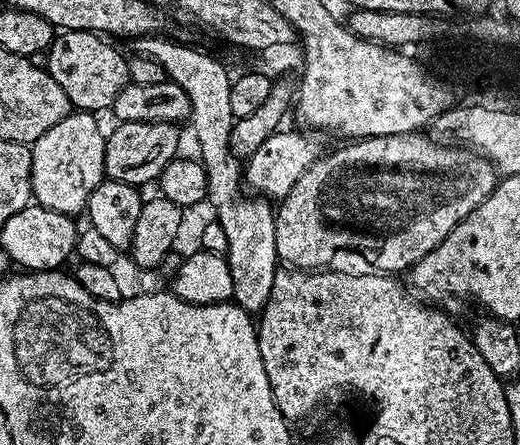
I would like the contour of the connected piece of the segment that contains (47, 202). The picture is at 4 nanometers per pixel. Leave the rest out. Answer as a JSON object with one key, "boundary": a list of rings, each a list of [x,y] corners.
{"boundary":[[[75,111],[57,124],[49,133],[45,133],[31,148],[31,193],[34,202],[40,207],[48,207],[62,215],[79,217],[87,210],[87,202],[97,189],[97,185],[105,178],[105,131],[99,128],[99,123],[90,111]]]}

